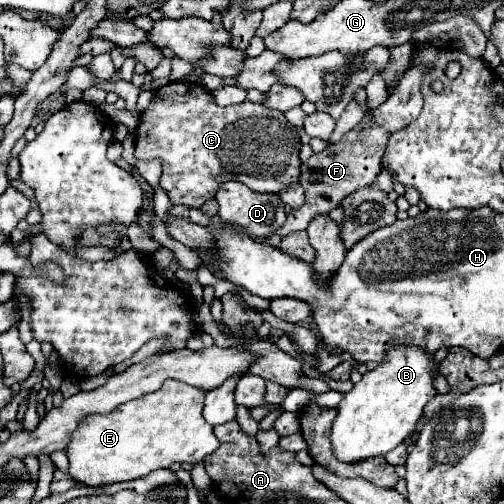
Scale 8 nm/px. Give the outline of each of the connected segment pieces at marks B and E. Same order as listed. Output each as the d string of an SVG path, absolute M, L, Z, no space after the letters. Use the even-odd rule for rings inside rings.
M392 347L378 369L364 373L352 391L344 393L342 401L336 405L336 419L330 431L332 453L336 459L342 463L358 463L386 455L410 437L422 417L426 401L438 393L434 387L436 373L436 361L420 347Z
M168 379L156 393L142 395L116 407L108 415L82 419L66 447L68 475L82 485L102 487L144 477L156 469L196 463L218 449L218 439L202 417L204 391Z

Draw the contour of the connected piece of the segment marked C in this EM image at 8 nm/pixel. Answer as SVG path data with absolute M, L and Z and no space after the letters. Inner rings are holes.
M168 83L160 87L152 99L152 103L142 111L140 123L136 127L134 139L134 157L136 159L154 159L160 157L164 163L164 171L160 177L160 187L168 193L172 205L186 207L202 207L208 199L214 197L218 185L224 181L240 181L252 191L260 193L276 193L286 189L300 179L300 135L298 129L288 123L282 111L272 111L264 105L244 101L240 105L218 107L210 91L200 87L198 83Z

